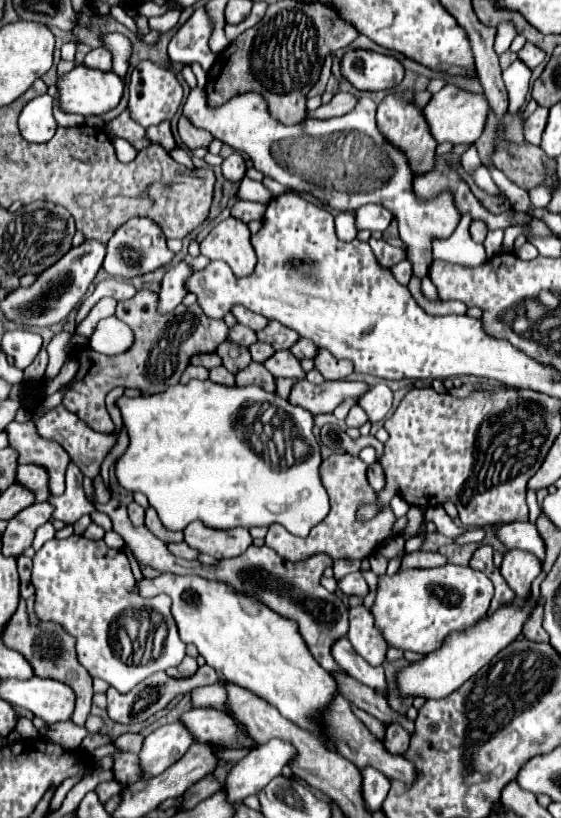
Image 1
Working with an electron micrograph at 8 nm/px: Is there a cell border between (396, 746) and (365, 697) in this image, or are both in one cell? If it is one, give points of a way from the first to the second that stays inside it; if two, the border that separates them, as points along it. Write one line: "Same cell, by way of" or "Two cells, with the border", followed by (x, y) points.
Two cells, with the border (387, 725), (399, 724), (400, 726), (402, 726), (402, 728), (404, 728), (404, 730), (407, 730), (411, 735)

